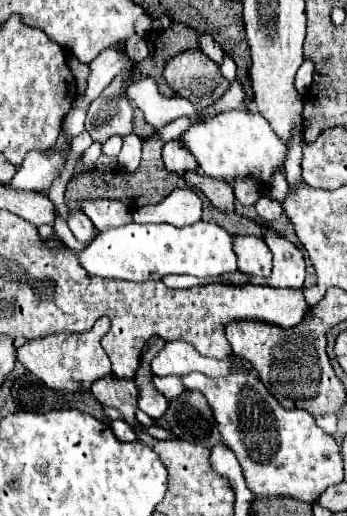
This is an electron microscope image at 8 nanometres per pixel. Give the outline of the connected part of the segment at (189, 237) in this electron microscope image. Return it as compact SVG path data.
M197 222L193 226L175 228L171 224L125 224L119 228L111 228L101 232L83 252L75 252L83 264L83 268L101 278L119 278L131 282L147 282L147 280L161 280L167 274L189 274L197 278L217 278L237 270L237 258L231 244L231 234L221 226L209 222Z

